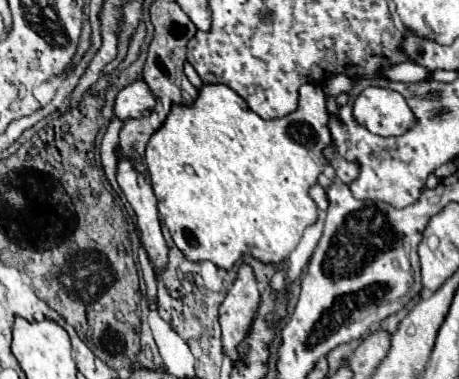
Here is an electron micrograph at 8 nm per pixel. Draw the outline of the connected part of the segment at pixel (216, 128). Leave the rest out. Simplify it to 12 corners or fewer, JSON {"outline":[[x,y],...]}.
{"outline":[[206,84],[150,138],[174,244],[278,264],[334,146],[304,84],[262,120]]}

